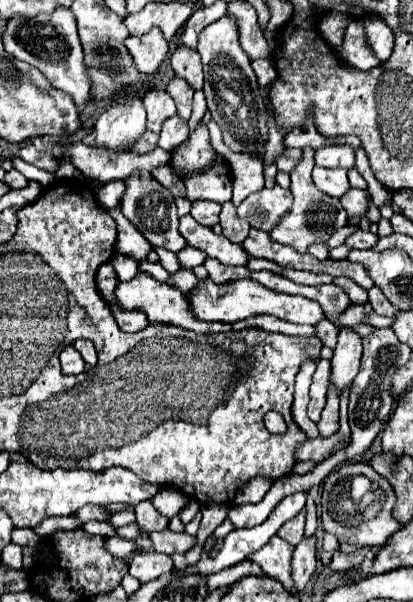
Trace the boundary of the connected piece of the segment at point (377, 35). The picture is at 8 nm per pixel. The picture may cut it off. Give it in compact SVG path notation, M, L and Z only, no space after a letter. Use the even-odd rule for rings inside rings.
M368 16L364 20L364 28L368 34L368 44L374 50L374 54L382 62L388 60L392 54L392 48L394 48L394 34L392 34L390 26L386 26L384 20L378 16Z

